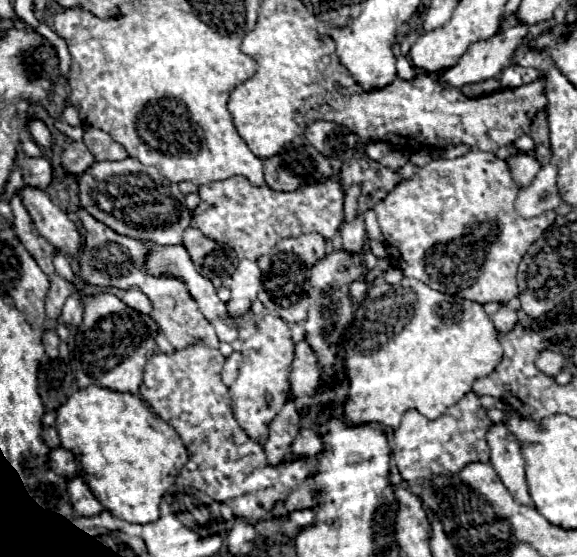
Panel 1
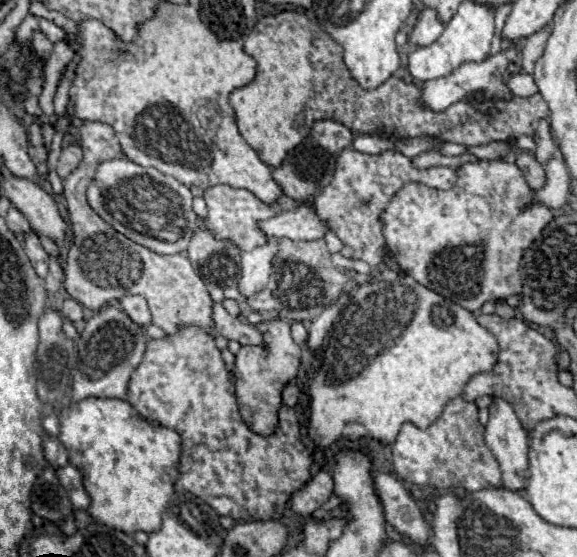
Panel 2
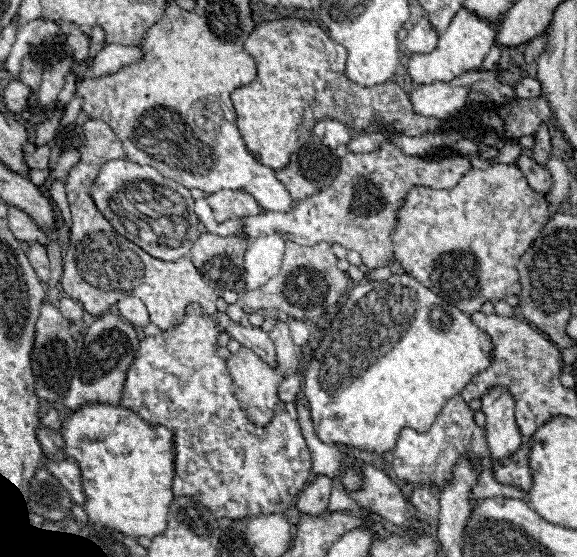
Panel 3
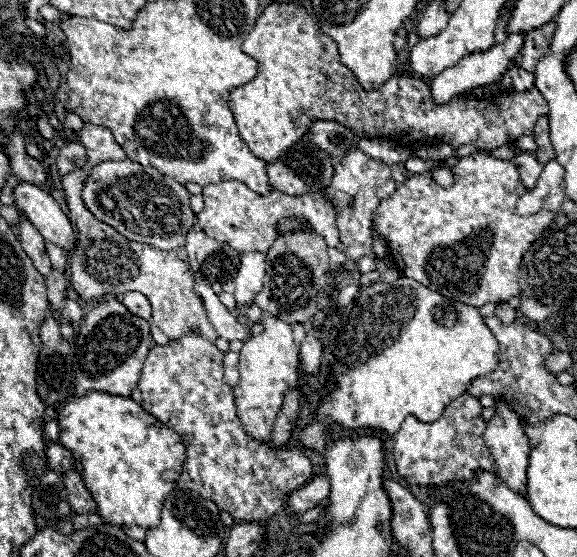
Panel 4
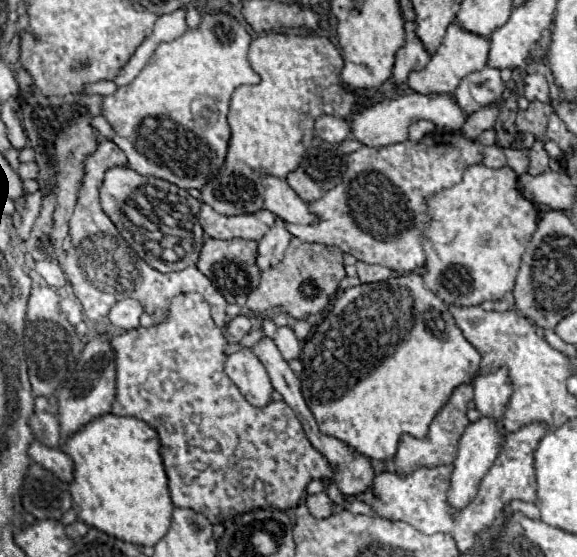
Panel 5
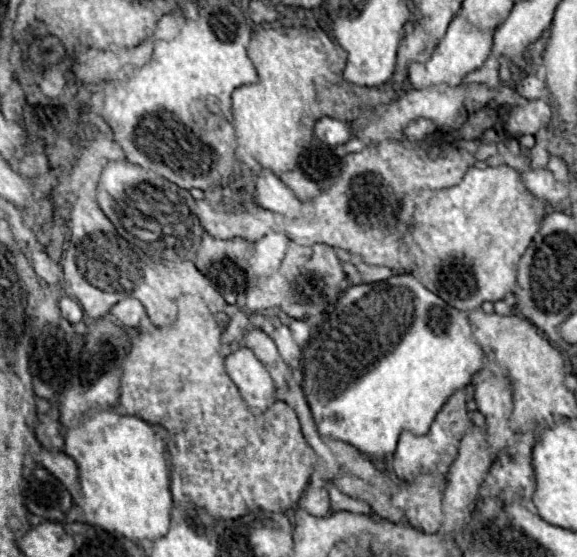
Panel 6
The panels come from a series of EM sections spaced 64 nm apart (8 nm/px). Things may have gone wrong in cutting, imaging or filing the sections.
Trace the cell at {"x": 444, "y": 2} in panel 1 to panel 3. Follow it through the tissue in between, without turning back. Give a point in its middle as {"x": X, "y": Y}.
{"x": 423, "y": 39}

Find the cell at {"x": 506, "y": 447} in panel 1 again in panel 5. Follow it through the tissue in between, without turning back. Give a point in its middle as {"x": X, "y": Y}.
{"x": 493, "y": 392}

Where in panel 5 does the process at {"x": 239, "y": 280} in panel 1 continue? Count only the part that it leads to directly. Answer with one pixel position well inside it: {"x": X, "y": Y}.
{"x": 273, "y": 247}

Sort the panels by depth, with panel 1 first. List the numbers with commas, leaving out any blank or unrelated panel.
1, 4, 2, 3, 6, 5

